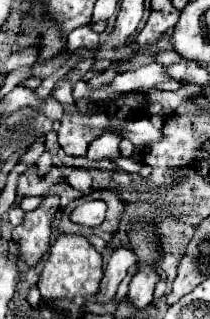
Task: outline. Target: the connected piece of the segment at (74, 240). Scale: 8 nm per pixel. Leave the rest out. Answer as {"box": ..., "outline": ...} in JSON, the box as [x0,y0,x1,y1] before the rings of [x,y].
{"box":[37,234,103,300],"outline":[[[61,234],[51,246],[49,260],[41,272],[37,288],[45,300],[55,298],[75,298],[75,296],[93,296],[99,290],[103,278],[103,258],[101,254],[83,238],[75,234]]]}

